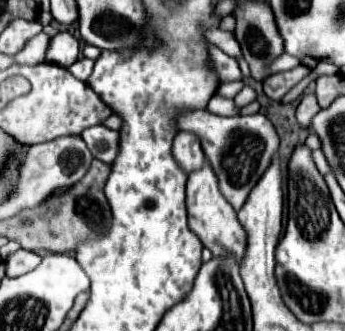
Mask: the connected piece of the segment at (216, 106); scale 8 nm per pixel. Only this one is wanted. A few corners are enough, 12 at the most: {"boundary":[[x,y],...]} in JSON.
{"boundary":[[213,95],[207,111],[215,115],[237,115],[233,99]]}

